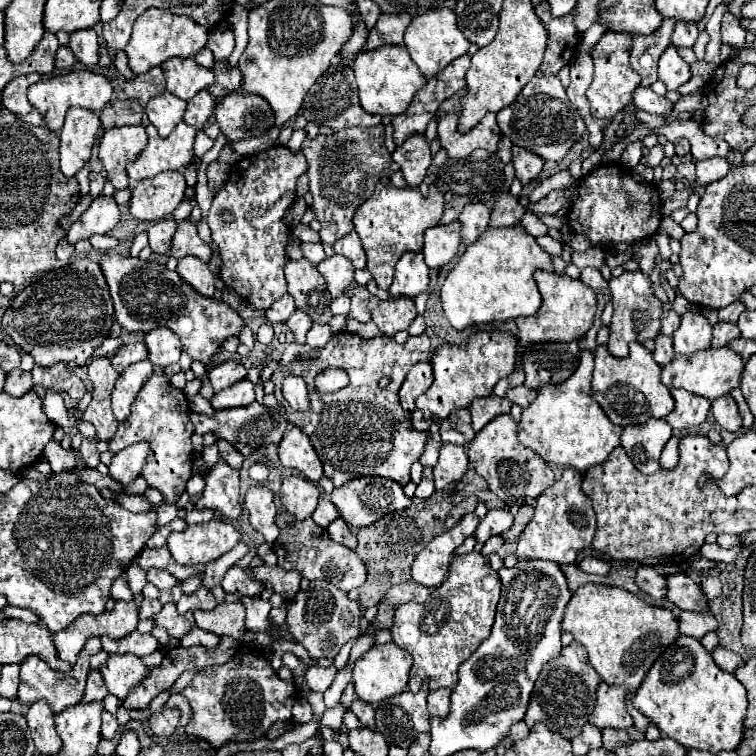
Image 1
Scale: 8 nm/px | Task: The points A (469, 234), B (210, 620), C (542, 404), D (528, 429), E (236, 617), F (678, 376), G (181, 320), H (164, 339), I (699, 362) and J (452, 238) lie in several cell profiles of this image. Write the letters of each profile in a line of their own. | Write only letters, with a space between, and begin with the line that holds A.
A
B E
C D
F I
G
H
J

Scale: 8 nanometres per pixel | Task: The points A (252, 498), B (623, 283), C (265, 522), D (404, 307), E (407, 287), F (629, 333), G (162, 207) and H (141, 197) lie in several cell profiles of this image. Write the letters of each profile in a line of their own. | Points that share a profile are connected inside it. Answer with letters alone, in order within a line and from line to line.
A C
B F
D
E
G H

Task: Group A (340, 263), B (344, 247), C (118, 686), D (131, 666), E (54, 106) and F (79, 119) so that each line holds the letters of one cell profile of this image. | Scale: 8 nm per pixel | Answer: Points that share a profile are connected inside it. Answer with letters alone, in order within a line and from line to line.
A
B
C D
E
F

